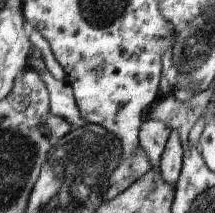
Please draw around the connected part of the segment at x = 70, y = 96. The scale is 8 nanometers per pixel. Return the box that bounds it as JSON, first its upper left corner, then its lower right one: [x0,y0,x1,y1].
[40,70,90,129]

